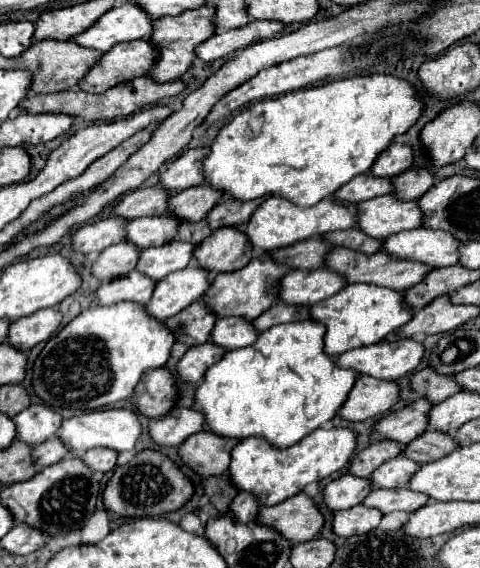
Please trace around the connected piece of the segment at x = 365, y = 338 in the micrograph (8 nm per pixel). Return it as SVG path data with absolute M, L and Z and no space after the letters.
M347 284L335 296L311 306L311 318L327 326L325 352L333 358L347 350L385 340L389 332L405 326L411 320L411 316L413 310L405 304L403 292L395 292L391 288L381 288L373 284Z

